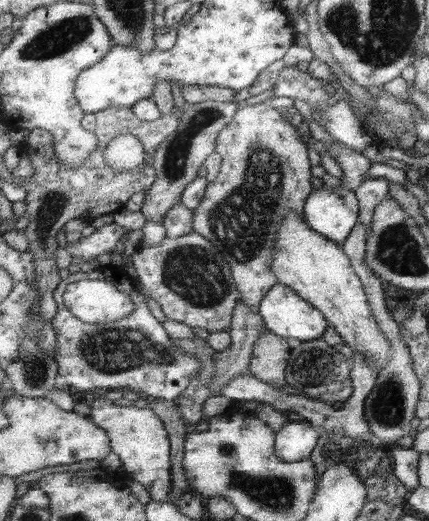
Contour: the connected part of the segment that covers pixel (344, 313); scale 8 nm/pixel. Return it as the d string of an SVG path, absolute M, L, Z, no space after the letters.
M290 211L288 217L278 230L276 236L275 257L272 261L272 270L278 282L290 286L306 302L312 303L325 314L331 324L354 352L362 351L368 361L376 363L379 374L388 365L390 357L390 340L382 330L370 306L370 300L357 271L342 244L329 240L324 234L313 230L307 224L305 215L298 211Z

